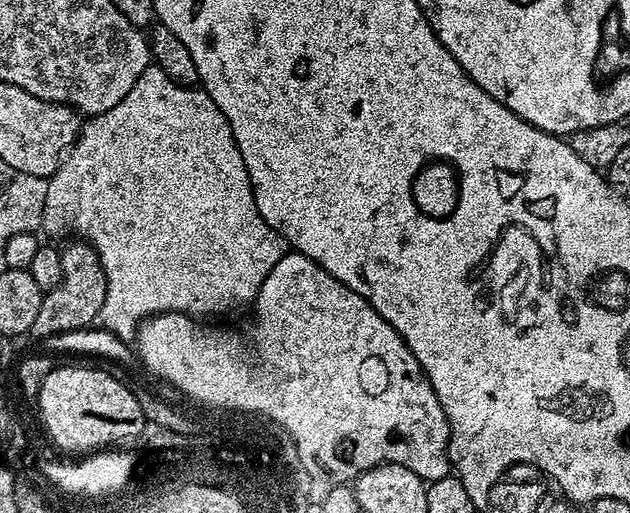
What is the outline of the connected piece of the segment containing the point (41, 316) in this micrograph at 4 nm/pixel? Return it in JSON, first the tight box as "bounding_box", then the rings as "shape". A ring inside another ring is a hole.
{"bounding_box":[31,238,106,338],"shape":[[[79,238],[73,241],[73,244],[63,245],[60,253],[64,271],[62,282],[45,291],[42,306],[34,318],[31,330],[33,337],[45,338],[63,332],[89,329],[97,323],[102,302],[106,302],[106,274],[102,270],[100,255],[93,250],[91,244]]]}

